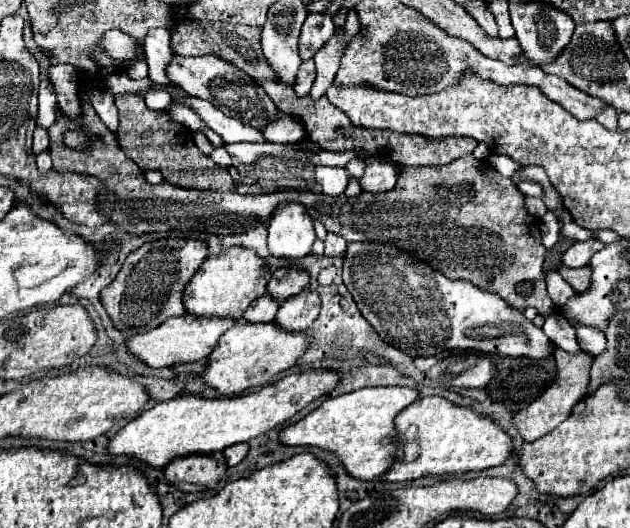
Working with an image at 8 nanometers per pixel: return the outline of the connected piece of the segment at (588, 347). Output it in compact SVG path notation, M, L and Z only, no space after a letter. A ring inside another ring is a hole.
M568 317L568 321L574 325L578 343L580 343L580 347L586 353L590 353L592 357L596 357L598 353L606 351L606 337L604 337L604 333L600 329L592 327L592 325L586 325L586 323L580 323L574 317Z

